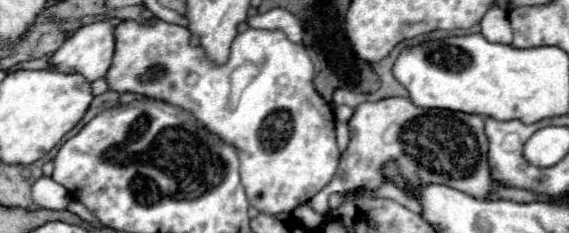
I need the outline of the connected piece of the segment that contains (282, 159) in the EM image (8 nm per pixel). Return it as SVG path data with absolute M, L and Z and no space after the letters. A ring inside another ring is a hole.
M127 20L121 22L115 30L113 66L105 76L111 90L143 94L189 110L223 142L229 142L231 146L235 146L241 158L241 184L245 186L247 200L259 212L267 212L267 214L291 212L297 206L309 202L313 194L317 194L323 186L331 182L337 170L339 150L335 144L335 118L331 116L331 106L313 88L313 78L315 78L315 70L309 54L305 52L305 46L289 42L285 34L279 30L271 32L271 30L247 28L235 38L231 46L231 60L223 68L215 68L205 58L199 46L191 46L191 34L185 26L169 24L163 20L159 20L155 26L143 26ZM245 62L255 64L259 68L259 74L243 88L237 106L229 108L229 98L231 98L229 76L237 66Z

